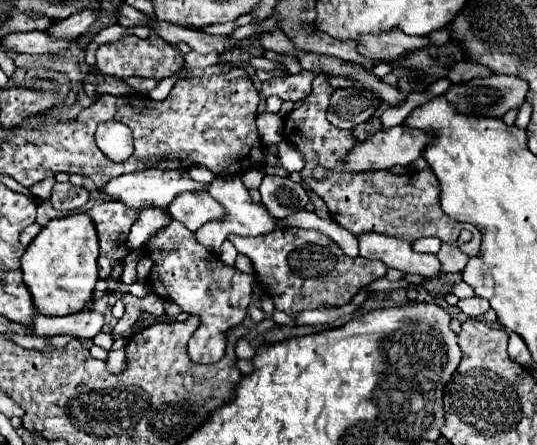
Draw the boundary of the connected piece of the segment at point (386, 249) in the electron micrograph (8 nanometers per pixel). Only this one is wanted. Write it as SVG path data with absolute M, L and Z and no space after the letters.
M362 233L356 235L360 257L380 259L386 267L398 269L402 273L418 273L422 277L440 277L440 261L436 255L416 253L412 243L382 233Z

